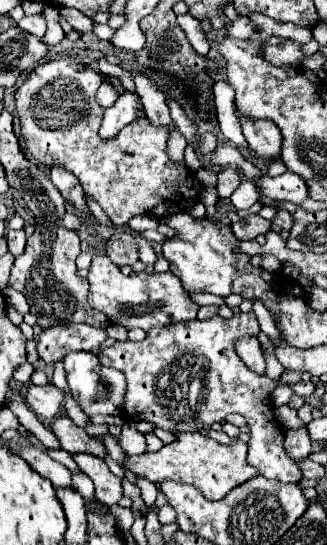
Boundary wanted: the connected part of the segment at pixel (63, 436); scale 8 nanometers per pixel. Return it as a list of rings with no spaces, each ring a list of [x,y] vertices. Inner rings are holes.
[[[66,415],[56,417],[50,423],[50,431],[56,435],[56,439],[60,443],[60,449],[64,449],[72,455],[74,453],[90,453],[90,455],[96,455],[96,457],[106,455],[104,445],[96,443],[90,435],[86,435],[80,427],[76,427]]]

